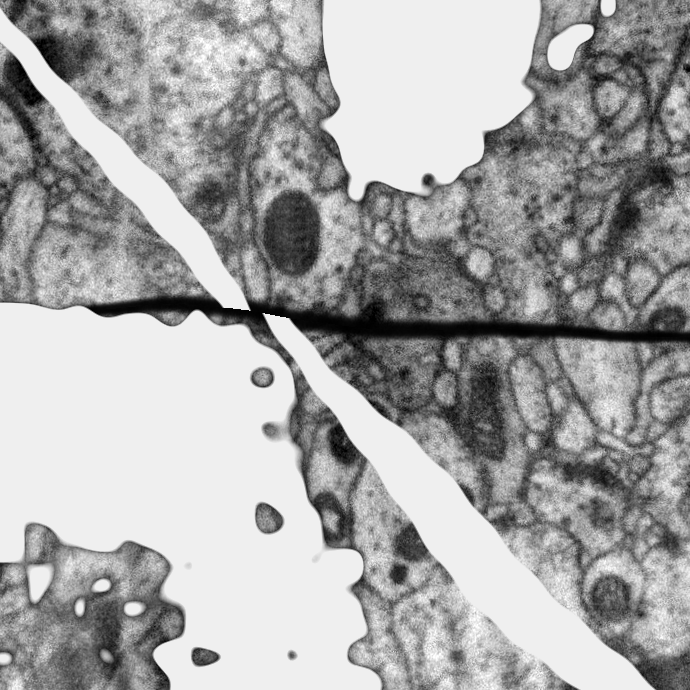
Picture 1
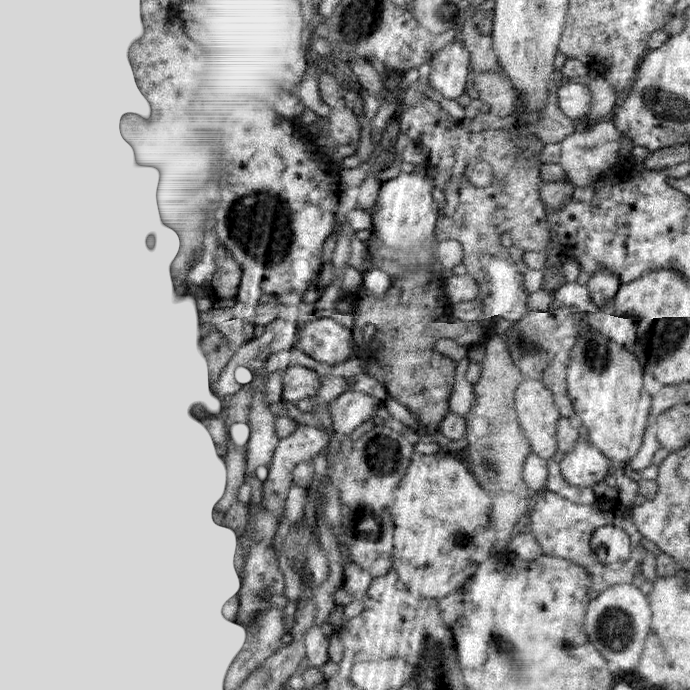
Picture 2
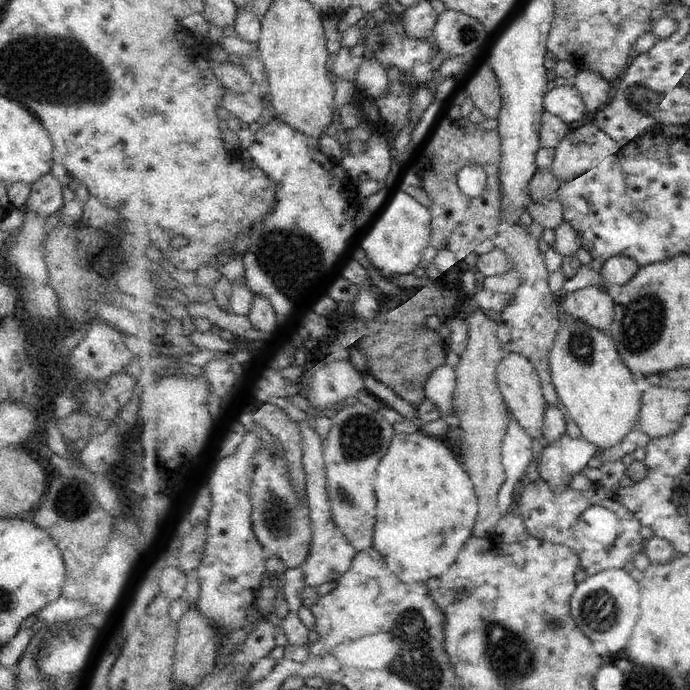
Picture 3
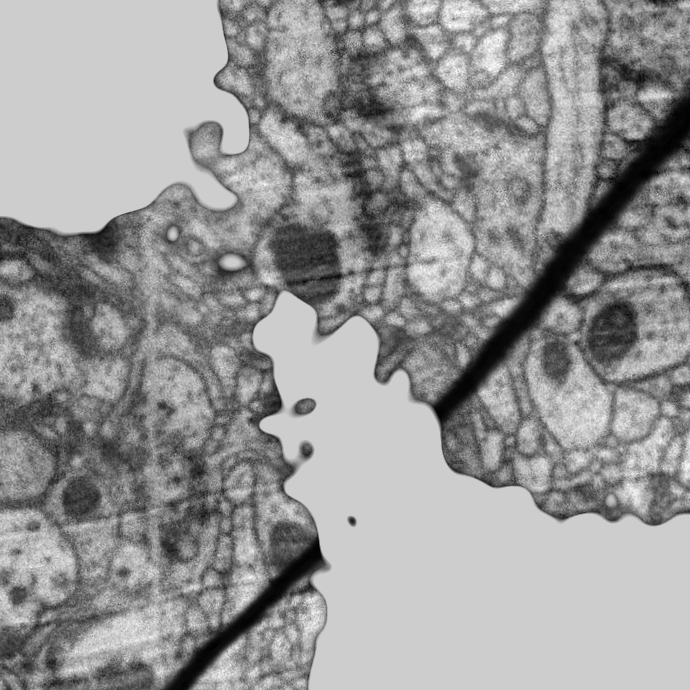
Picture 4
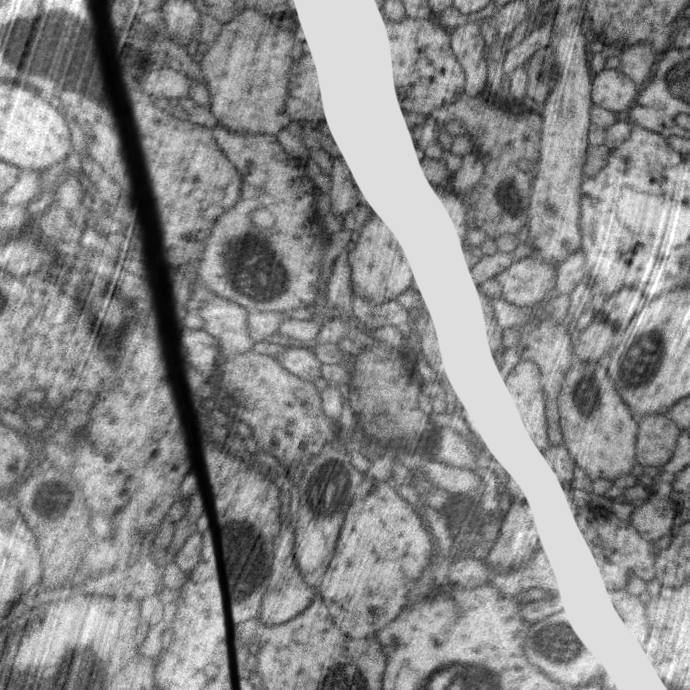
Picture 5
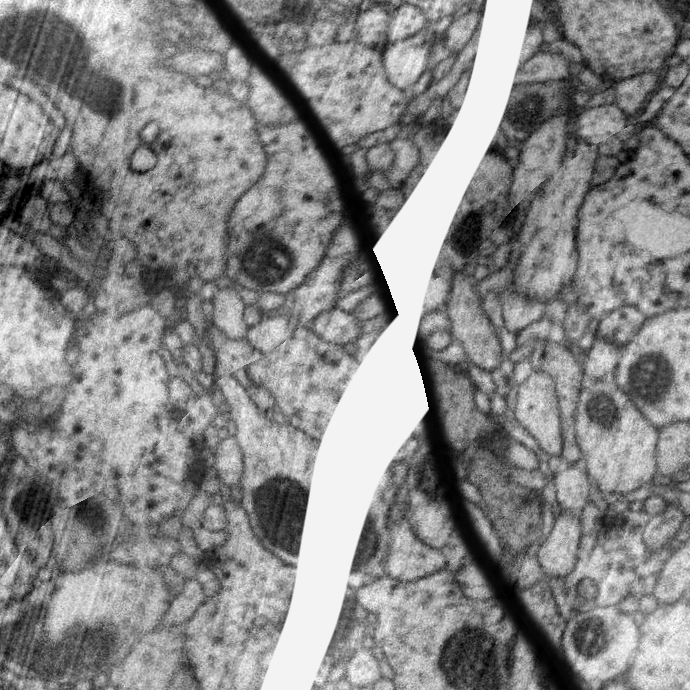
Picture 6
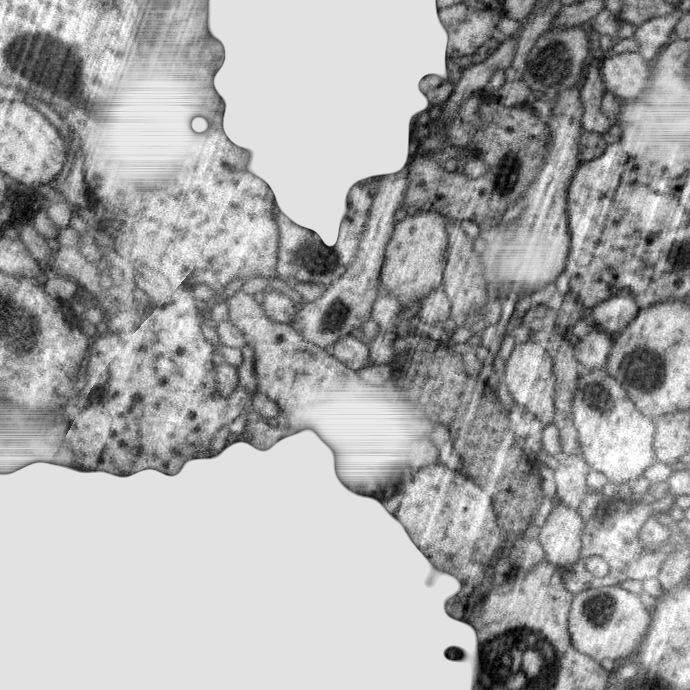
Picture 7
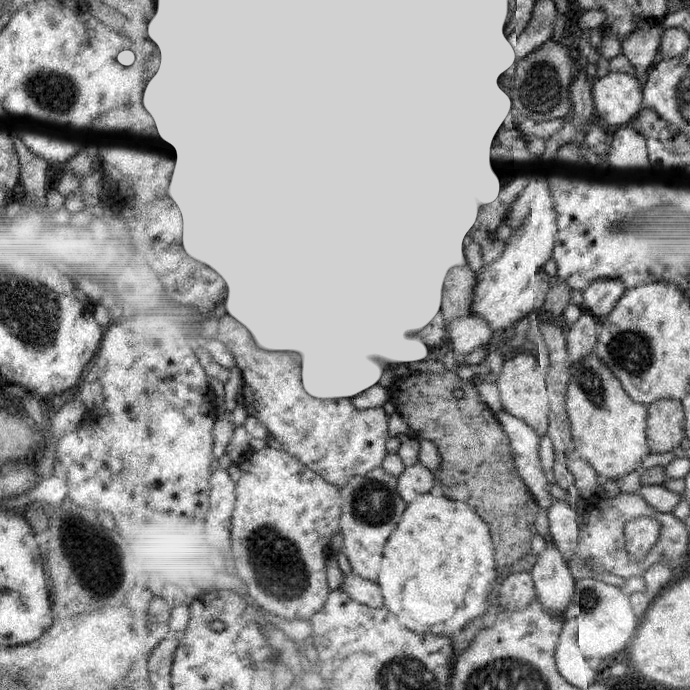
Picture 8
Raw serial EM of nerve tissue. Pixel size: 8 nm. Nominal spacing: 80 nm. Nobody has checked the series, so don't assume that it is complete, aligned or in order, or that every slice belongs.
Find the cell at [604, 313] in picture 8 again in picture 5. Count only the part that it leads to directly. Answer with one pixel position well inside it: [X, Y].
[624, 307]

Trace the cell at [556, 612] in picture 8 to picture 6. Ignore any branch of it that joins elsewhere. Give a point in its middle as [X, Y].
[560, 553]

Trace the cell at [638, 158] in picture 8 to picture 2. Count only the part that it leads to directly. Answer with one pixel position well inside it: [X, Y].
[629, 225]

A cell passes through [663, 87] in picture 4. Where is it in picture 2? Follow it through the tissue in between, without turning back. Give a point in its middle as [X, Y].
[605, 99]

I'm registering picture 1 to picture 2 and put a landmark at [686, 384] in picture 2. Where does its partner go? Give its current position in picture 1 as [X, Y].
[677, 360]

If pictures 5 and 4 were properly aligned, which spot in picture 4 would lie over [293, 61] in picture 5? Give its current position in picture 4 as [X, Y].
[341, 52]

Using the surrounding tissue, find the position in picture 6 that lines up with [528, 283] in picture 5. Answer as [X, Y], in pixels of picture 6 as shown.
[524, 301]

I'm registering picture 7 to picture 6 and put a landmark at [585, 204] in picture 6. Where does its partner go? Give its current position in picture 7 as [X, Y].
[577, 182]

